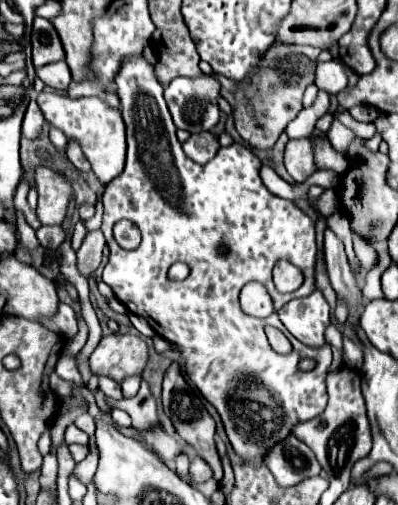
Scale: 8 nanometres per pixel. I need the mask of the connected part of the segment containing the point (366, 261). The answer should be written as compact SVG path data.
M353 235L353 245L355 245L355 253L357 253L357 259L361 263L361 267L365 271L371 271L375 265L377 265L377 253L375 249L371 247L371 243L367 243L365 239Z

